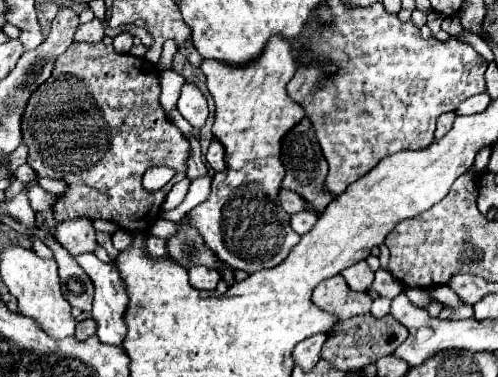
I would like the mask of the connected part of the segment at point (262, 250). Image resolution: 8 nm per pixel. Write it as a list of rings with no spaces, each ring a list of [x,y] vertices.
[[[276,34],[248,66],[204,60],[200,70],[204,72],[208,90],[216,102],[212,132],[226,148],[226,170],[216,172],[208,202],[198,204],[178,222],[196,228],[206,248],[234,270],[252,274],[262,268],[278,266],[300,242],[300,236],[288,226],[288,212],[284,212],[276,198],[284,178],[280,140],[304,118],[302,106],[286,94],[286,84],[296,72],[292,46],[284,36]]]

